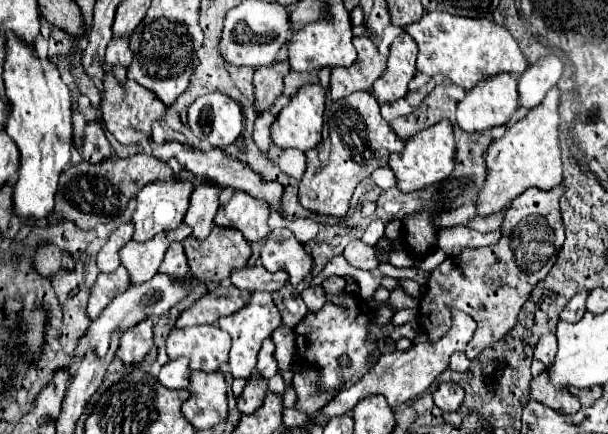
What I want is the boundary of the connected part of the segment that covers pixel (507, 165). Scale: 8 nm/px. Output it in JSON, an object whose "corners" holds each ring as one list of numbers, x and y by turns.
{"corners":[[554,86,542,104,532,108,522,120,510,124,506,134,500,140,494,140,486,150,484,158,488,164,488,180,478,194,476,208,482,216,488,216,502,206,510,204,516,196,526,192,528,188,536,186,542,190,550,190,562,182,562,152,560,152,560,94,562,90]]}

